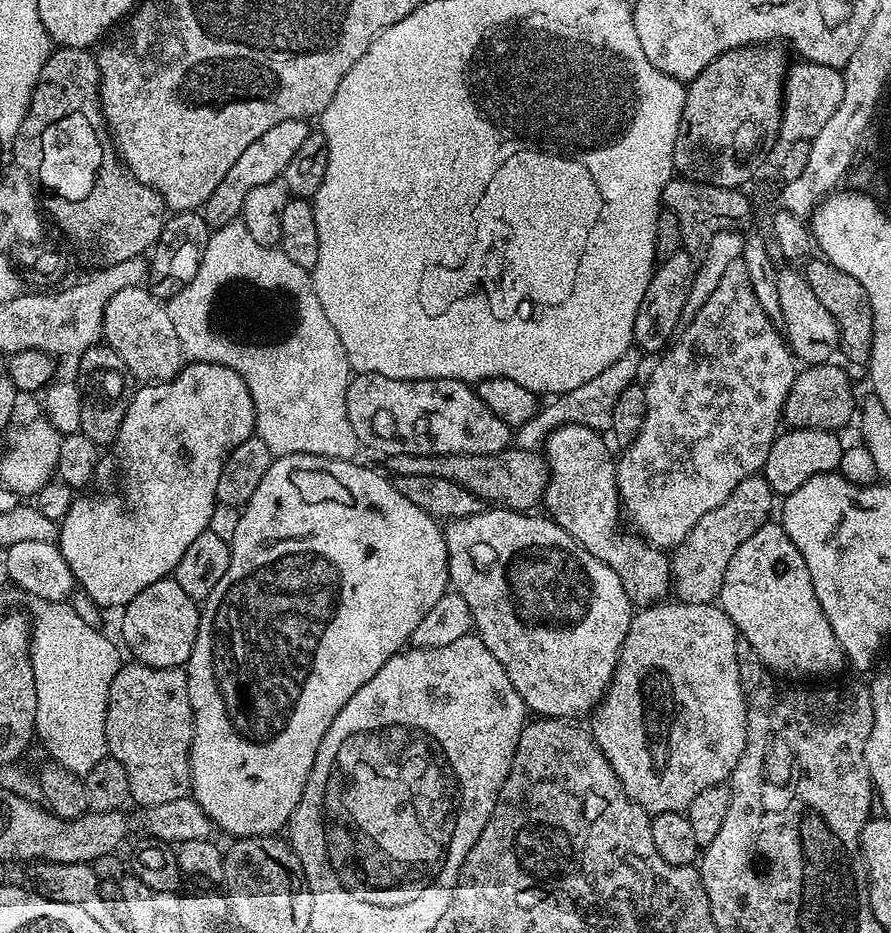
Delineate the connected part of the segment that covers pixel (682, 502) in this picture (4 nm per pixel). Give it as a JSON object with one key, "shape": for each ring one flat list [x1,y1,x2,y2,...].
{"shape":[[733,266,726,270,719,279,714,294,710,295,706,304,702,306,698,314,694,315,694,320,682,328,675,343,657,360,660,361,657,362,652,377,646,380,644,389,646,414,642,422,642,430,632,439,632,443,623,449,624,453,621,456,619,453,616,460,616,489,620,492,623,511,627,515,629,512,633,522,640,527,639,535,653,548,675,550,684,541,686,534,690,534,690,530,694,530,694,526,698,522,698,518,702,518,702,514,710,514,710,510,722,506,722,502,726,502,726,498,730,498,730,494,734,494,734,486,738,486,738,482,742,482,747,476,757,475,763,469,766,454,770,454,770,446,776,441,778,429,781,427,786,394,790,394,790,386,796,377,798,364,785,337,781,335,777,325,768,317,766,310,758,302,758,298,754,294,754,286,750,286,750,274,746,274,743,266]]}

